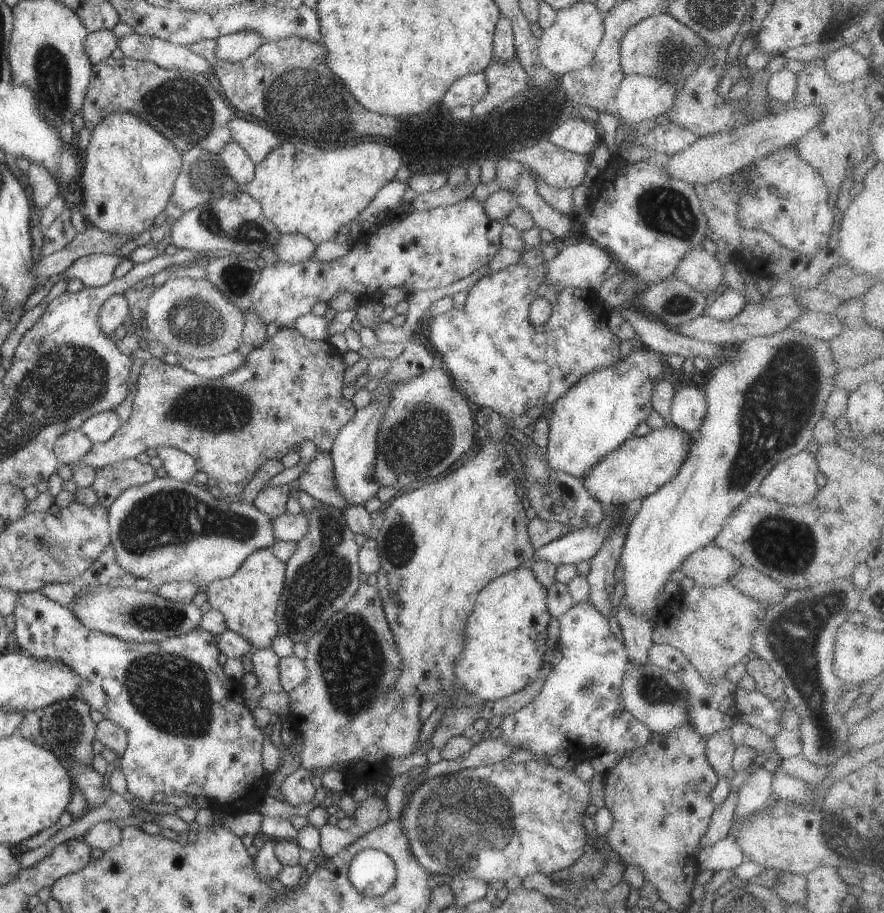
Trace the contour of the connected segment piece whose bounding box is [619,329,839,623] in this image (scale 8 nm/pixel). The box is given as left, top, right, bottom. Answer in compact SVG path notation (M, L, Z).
M785 329L774 335L756 336L736 350L734 361L722 362L713 372L705 391L707 418L700 432L693 435L691 452L680 471L667 484L642 500L642 507L627 531L619 559L624 569L624 596L621 604L634 617L654 622L661 608L659 595L673 577L679 577L684 562L698 550L714 544L725 521L749 497L758 493L762 480L776 464L805 450L813 428L822 418L828 396L834 391L831 381L839 367L833 360L828 341L814 339Z

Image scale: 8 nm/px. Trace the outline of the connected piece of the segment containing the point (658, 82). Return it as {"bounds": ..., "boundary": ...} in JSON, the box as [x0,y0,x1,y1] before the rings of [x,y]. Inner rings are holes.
{"bounds":[612,75,675,128],"boundary":[[[626,75],[615,94],[612,108],[620,125],[635,128],[644,121],[660,121],[673,106],[675,85],[655,77]]]}

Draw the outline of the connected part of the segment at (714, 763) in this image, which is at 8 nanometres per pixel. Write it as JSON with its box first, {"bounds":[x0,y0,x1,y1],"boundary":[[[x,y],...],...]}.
{"bounds":[707,730,736,782],"boundary":[[[729,730],[716,732],[707,741],[708,763],[719,778],[726,778],[728,782],[736,775],[731,766],[735,748],[736,746],[731,742]]]}

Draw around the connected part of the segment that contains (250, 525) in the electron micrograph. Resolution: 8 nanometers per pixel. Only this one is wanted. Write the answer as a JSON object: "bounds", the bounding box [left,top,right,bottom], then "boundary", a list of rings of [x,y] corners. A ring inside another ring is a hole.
{"bounds":[109,477,276,590],"boundary":[[[171,477],[156,478],[147,484],[132,484],[109,507],[111,546],[116,563],[124,573],[142,578],[157,587],[175,581],[192,581],[204,590],[215,579],[233,576],[254,552],[270,548],[276,540],[271,518],[253,505],[242,503],[236,497],[213,498],[206,487],[183,482]]]}

